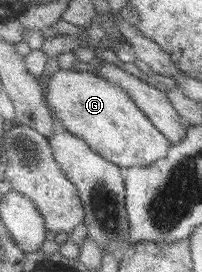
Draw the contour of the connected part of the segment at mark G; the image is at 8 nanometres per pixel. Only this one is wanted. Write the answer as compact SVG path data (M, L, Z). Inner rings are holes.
M61 69L50 77L46 101L59 120L59 127L82 137L94 152L117 164L123 171L147 167L167 158L172 142L118 85L89 72Z

